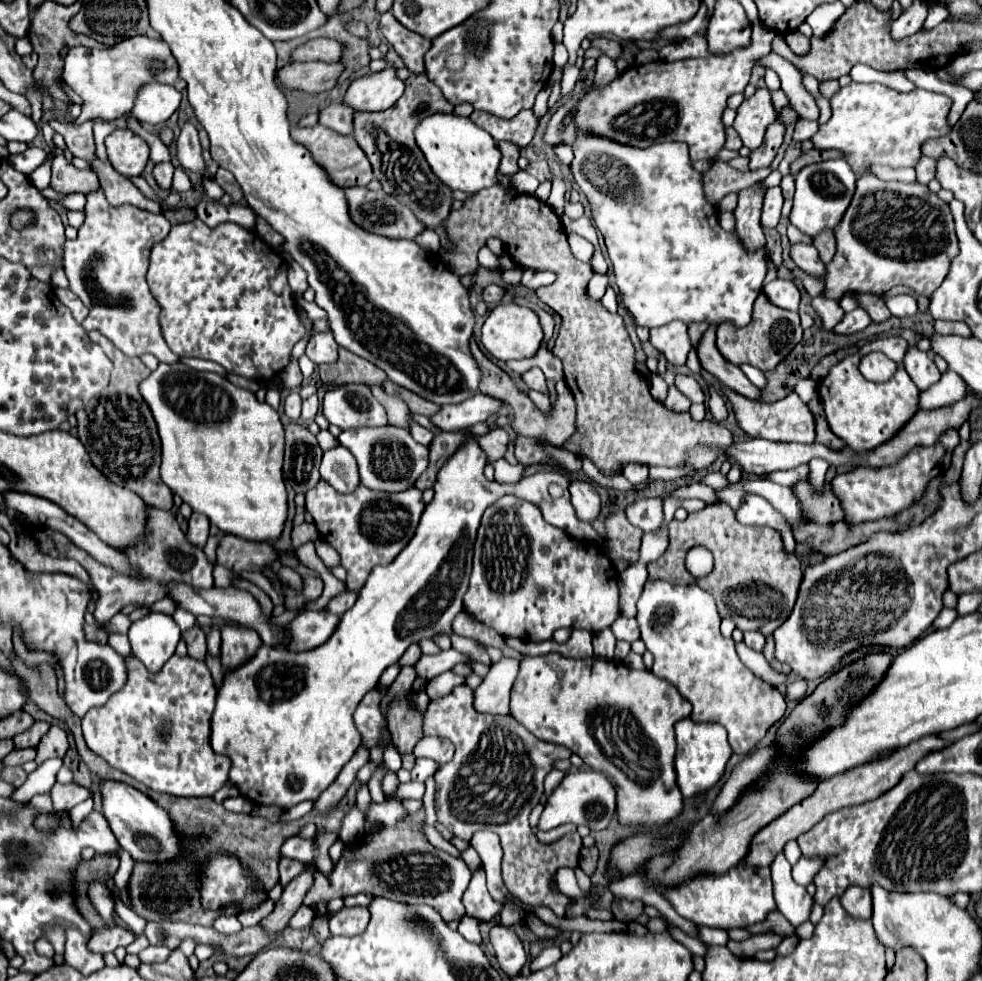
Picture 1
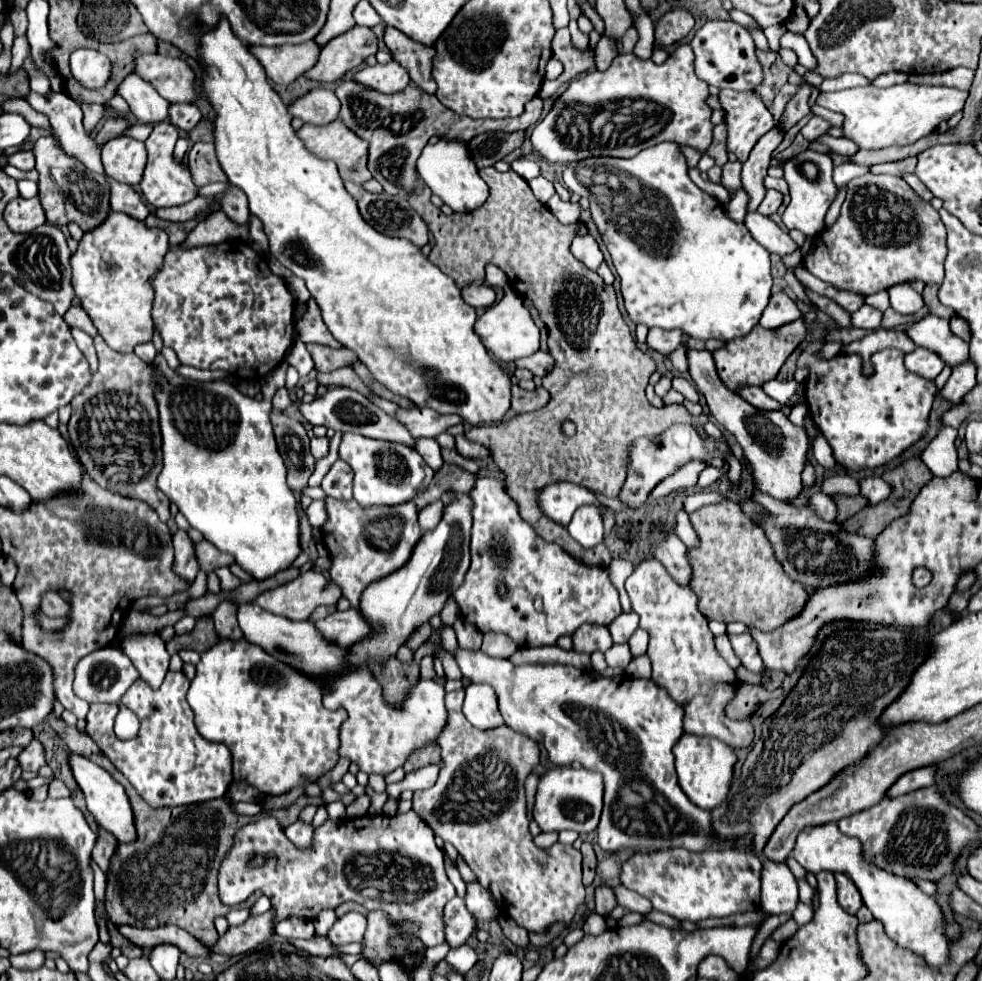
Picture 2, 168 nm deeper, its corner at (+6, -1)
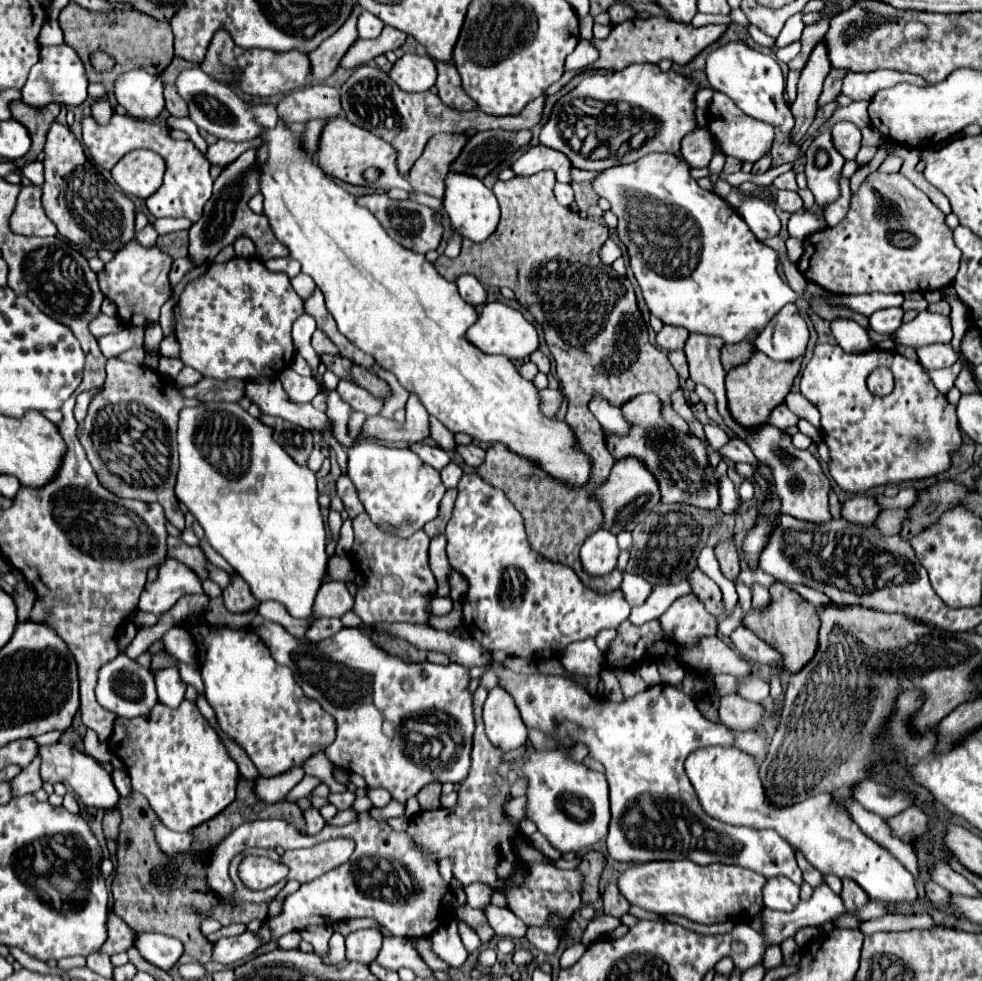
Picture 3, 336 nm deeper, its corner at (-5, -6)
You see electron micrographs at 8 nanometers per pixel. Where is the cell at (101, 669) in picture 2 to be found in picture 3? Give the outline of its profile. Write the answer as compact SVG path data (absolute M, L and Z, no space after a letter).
M117 656L113 662L109 662L107 666L99 670L97 700L103 708L115 712L121 718L137 718L137 716L147 714L147 710L151 710L159 702L155 694L157 690L155 690L153 674L147 668L141 668L135 660L127 656Z

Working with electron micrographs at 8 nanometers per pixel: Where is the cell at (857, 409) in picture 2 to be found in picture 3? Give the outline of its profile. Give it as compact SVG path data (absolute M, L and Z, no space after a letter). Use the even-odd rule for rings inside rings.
M817 344L813 358L809 360L801 376L801 394L821 412L823 442L827 444L831 454L829 474L841 490L851 494L867 492L883 484L935 478L937 474L943 474L951 468L951 458L963 444L955 406L951 406L945 396L935 388L919 362L905 358L899 352L869 350L861 354L847 354L839 346ZM879 366L889 368L895 376L895 390L889 396L873 396L867 390L865 380L871 370Z

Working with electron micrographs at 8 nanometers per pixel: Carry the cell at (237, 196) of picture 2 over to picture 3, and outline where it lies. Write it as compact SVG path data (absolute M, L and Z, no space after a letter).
M239 238L235 244L235 256L237 258L255 258L255 246L251 244L249 238Z

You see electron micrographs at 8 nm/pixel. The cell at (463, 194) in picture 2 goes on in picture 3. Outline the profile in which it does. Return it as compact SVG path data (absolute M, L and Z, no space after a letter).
M447 174L447 190L443 208L449 214L451 226L457 230L461 238L467 238L471 242L485 242L499 224L499 204L495 194L477 178L467 174Z

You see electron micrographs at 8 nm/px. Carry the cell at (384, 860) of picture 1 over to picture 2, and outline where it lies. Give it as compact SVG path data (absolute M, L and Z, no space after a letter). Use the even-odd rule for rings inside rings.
M412 809L406 813L410 813L408 823L404 819L404 813L394 817L364 815L338 825L328 819L320 829L314 831L312 849L306 851L296 849L286 839L282 827L274 817L264 817L260 821L248 823L238 829L234 847L220 867L220 899L226 905L238 905L240 901L246 901L256 889L260 889L272 901L278 917L276 921L288 917L316 919L316 915L324 909L336 909L344 901L356 901L368 911L382 909L392 919L398 919L400 923L410 923L410 931L414 931L428 947L436 947L444 943L444 905L456 895L456 889L446 877L442 849L436 847L432 829L428 829L428 825L424 825L424 821L416 817ZM256 855L264 859L262 865L252 865Z

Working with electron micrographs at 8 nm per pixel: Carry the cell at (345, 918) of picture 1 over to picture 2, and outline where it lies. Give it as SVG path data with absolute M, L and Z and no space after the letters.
M350 911L346 915L342 915L332 929L328 931L328 939L336 945L346 945L346 943L360 943L366 931L366 917Z

